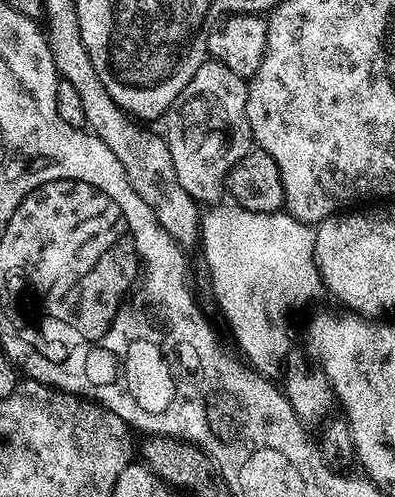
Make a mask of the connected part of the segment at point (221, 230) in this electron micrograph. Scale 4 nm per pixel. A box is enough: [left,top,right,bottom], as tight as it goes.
[201,204,319,380]

